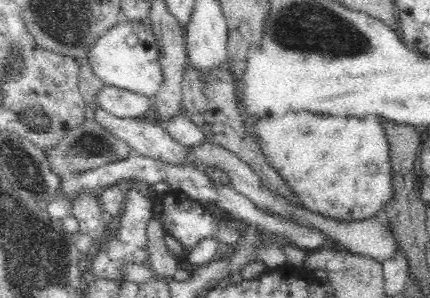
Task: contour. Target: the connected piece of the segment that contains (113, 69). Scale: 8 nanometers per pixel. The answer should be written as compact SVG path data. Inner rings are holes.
M123 18L94 45L87 61L104 84L145 95L148 98L157 96L165 84L159 41L151 21L133 21Z

